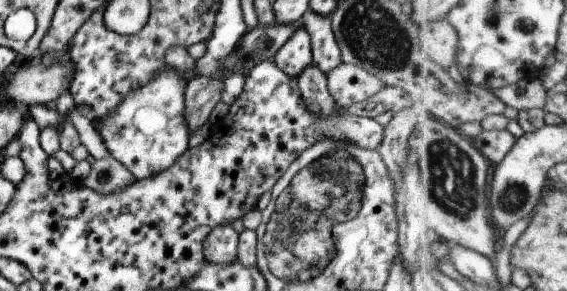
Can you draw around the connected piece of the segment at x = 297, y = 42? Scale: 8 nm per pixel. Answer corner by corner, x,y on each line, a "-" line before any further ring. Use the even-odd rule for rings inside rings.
302,24
297,26
292,37
276,52
274,61
290,78
297,78
310,66
313,62
311,36

